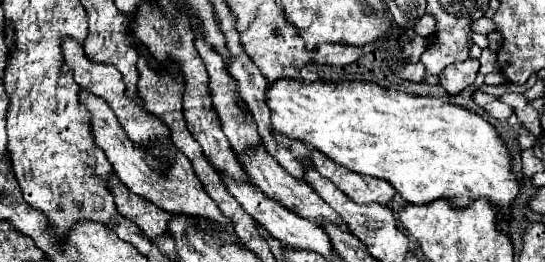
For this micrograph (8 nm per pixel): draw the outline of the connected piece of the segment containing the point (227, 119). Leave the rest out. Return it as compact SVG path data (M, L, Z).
M196 41L196 49L208 69L208 75L210 75L210 91L212 91L212 101L214 101L214 109L220 117L220 123L222 123L222 129L234 149L234 153L246 153L246 149L252 149L254 145L260 143L260 137L258 137L258 131L254 129L254 119L250 117L248 109L246 109L246 103L238 101L240 99L240 93L236 89L236 81L234 77L226 71L224 67L224 61L222 57L218 57L218 53L214 53L214 49L210 49L210 45L202 45L202 41Z

